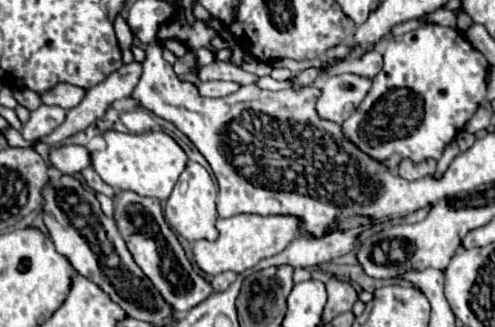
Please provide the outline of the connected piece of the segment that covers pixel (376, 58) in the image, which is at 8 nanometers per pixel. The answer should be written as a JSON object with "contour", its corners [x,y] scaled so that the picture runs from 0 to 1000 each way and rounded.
{"contour":[[[756,153],[756,159],[739,159],[739,171],[731,171],[731,183],[699,183],[699,196],[675,196],[675,208],[659,208],[655,226],[723,226],[735,239],[756,239],[764,220],[772,214],[772,171]]]}

